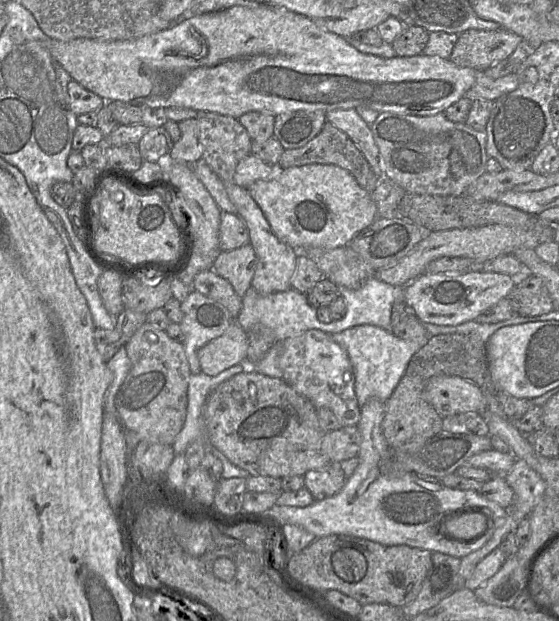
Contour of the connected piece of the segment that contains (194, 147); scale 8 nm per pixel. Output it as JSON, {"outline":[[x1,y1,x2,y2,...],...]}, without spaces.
{"outline":[[193,118,186,119,178,122,178,125,181,130,181,137,173,144,168,155,176,163,194,164,202,158,197,120]]}

